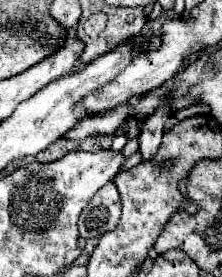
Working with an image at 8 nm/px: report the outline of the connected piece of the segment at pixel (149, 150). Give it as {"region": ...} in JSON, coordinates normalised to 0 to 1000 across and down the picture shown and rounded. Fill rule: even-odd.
{"region":[[[725,372],[725,386],[635,451],[626,466],[626,552],[635,581],[671,581],[698,567],[716,523],[725,523],[725,487],[734,487],[734,451],[761,430],[761,386]]]}

